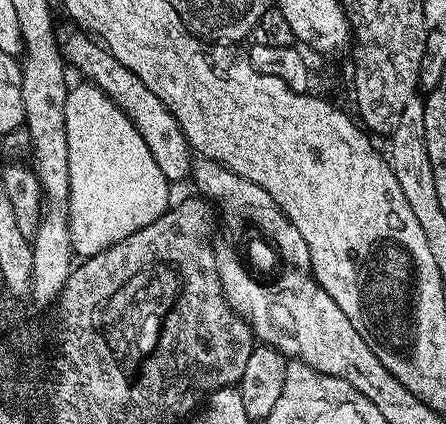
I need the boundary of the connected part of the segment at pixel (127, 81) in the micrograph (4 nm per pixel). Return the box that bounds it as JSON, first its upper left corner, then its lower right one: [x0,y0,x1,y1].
[60,31,193,183]

